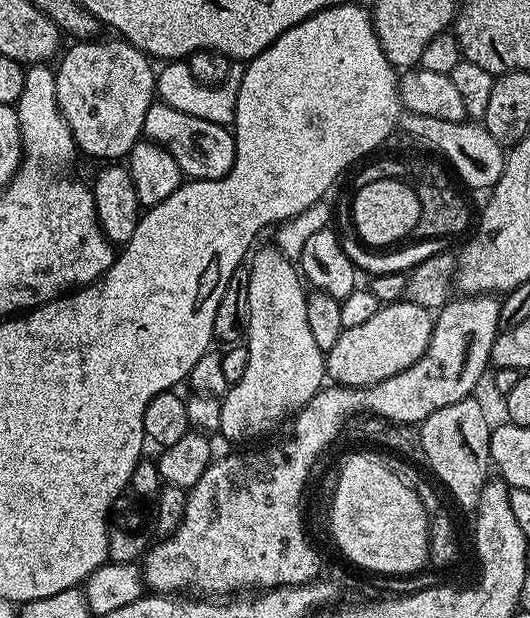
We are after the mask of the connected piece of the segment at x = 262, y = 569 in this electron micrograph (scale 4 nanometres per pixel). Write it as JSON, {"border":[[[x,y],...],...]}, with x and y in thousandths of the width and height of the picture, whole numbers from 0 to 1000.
{"border":[[[930,474],[858,481],[825,503],[802,576],[785,583],[785,589],[762,595],[762,602],[747,602],[747,608],[732,608],[732,615],[717,615],[700,625],[609,623],[596,641],[581,647],[574,662],[553,672],[542,709],[496,728],[406,739],[385,770],[377,770],[377,777],[357,788],[347,835],[332,861],[311,866],[298,874],[306,877],[292,883],[289,879],[266,905],[274,947],[300,961],[372,958],[381,964],[434,964],[474,951],[568,948],[594,940],[602,934],[600,896],[570,846],[570,798],[577,793],[577,778],[585,773],[592,746],[636,712],[645,688],[666,670],[683,673],[696,667],[745,686],[792,686],[828,660],[845,660],[845,654],[860,654],[860,647],[889,642],[917,592],[926,591],[928,557],[943,539],[940,519],[945,497],[945,487]]]}

